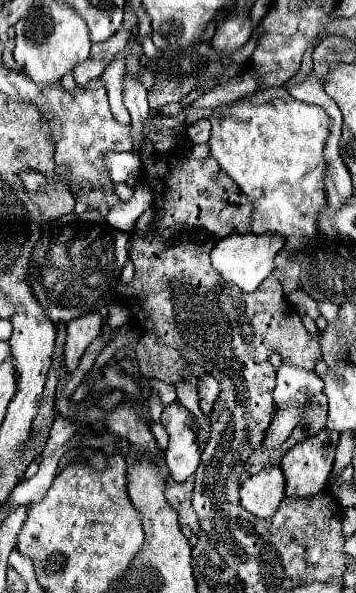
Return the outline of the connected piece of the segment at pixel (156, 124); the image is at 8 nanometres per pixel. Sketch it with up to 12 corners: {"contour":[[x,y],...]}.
{"contour":[[249,73],[195,108],[210,154],[252,202],[252,232],[286,244],[276,268],[318,236],[330,118],[294,98],[252,104]]}

